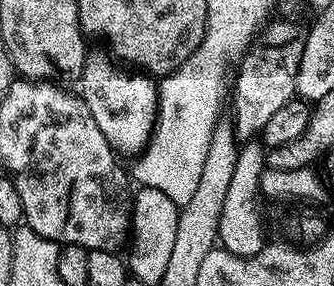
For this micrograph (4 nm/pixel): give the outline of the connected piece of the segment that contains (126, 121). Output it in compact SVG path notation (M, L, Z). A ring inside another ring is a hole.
M91 51L77 78L77 92L112 150L138 155L151 142L151 132L155 130L159 114L159 90L148 74L128 71L116 64L106 52Z

